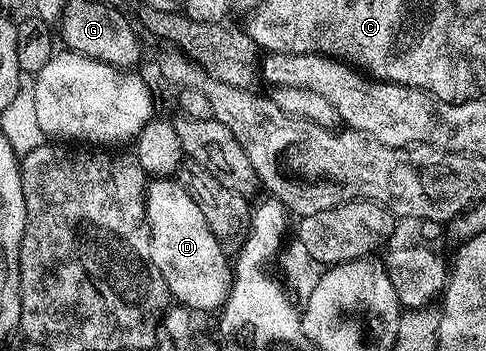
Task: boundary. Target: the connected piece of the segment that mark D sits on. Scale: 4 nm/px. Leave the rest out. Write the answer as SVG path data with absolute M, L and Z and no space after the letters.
M173 177L154 178L145 188L145 216L151 237L151 261L163 273L170 296L193 313L216 312L224 307L233 288L231 259L215 241L215 233L207 229L203 212L184 182Z

